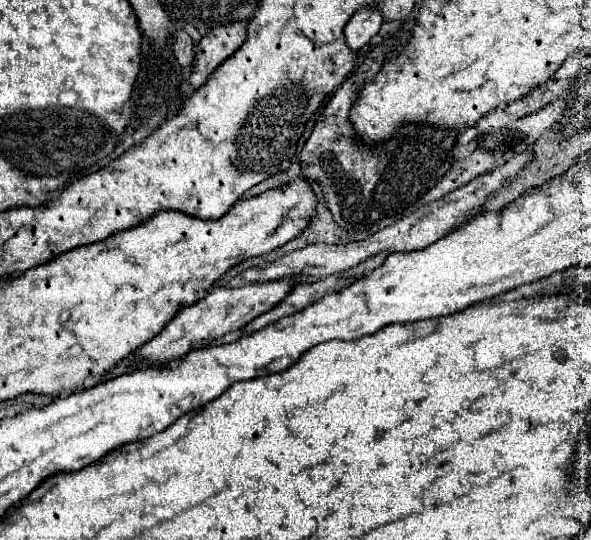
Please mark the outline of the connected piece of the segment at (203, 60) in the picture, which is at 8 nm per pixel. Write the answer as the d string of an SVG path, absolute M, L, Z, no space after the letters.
M237 23L233 27L215 27L205 35L195 47L195 63L189 77L189 85L199 89L207 77L215 71L219 63L223 63L229 55L233 55L239 45L245 41L245 23Z

